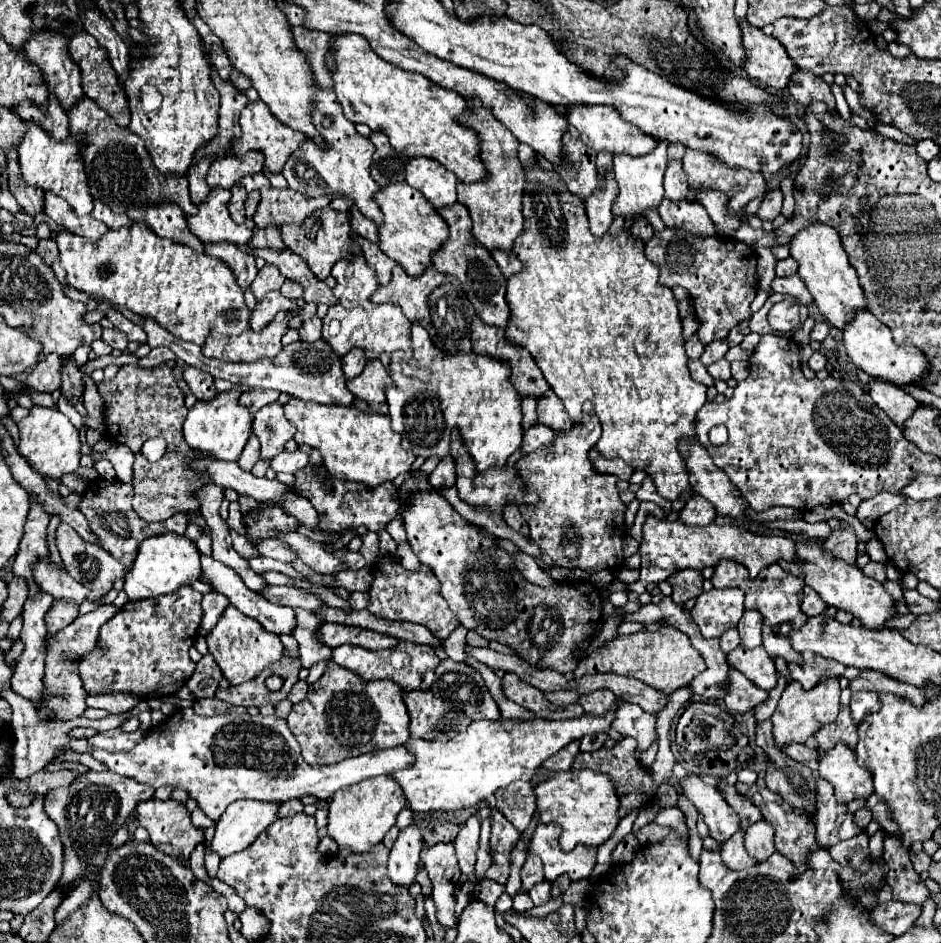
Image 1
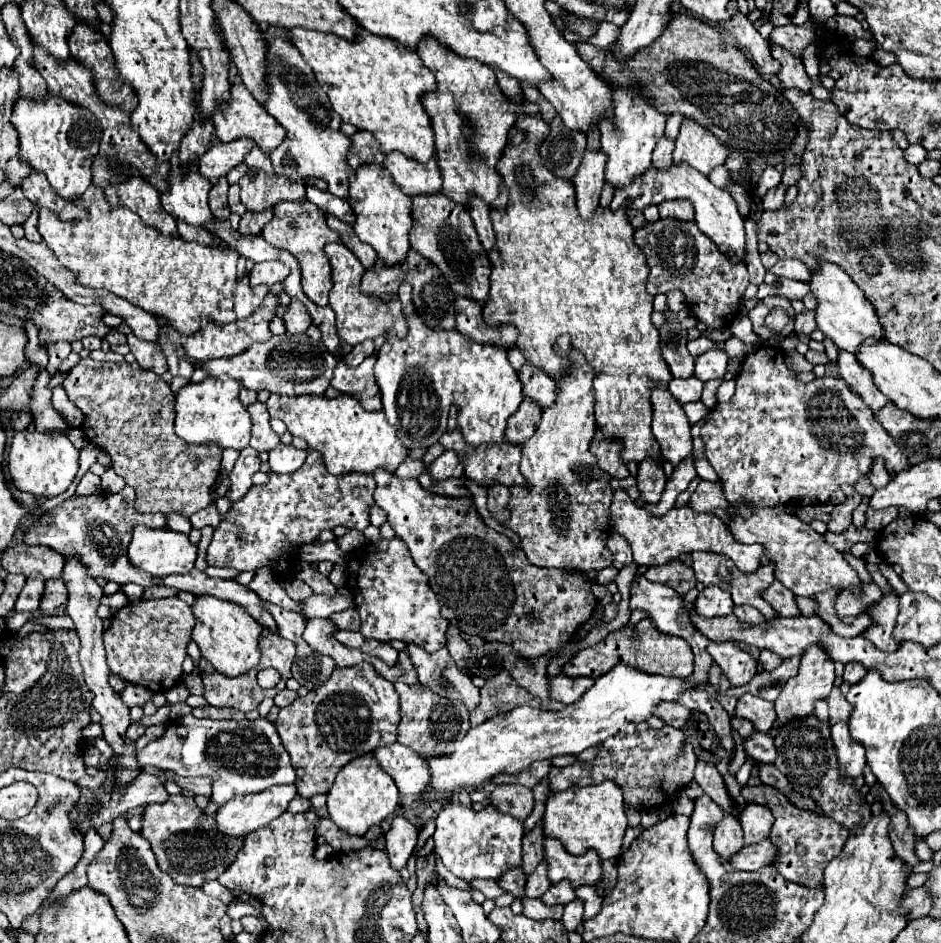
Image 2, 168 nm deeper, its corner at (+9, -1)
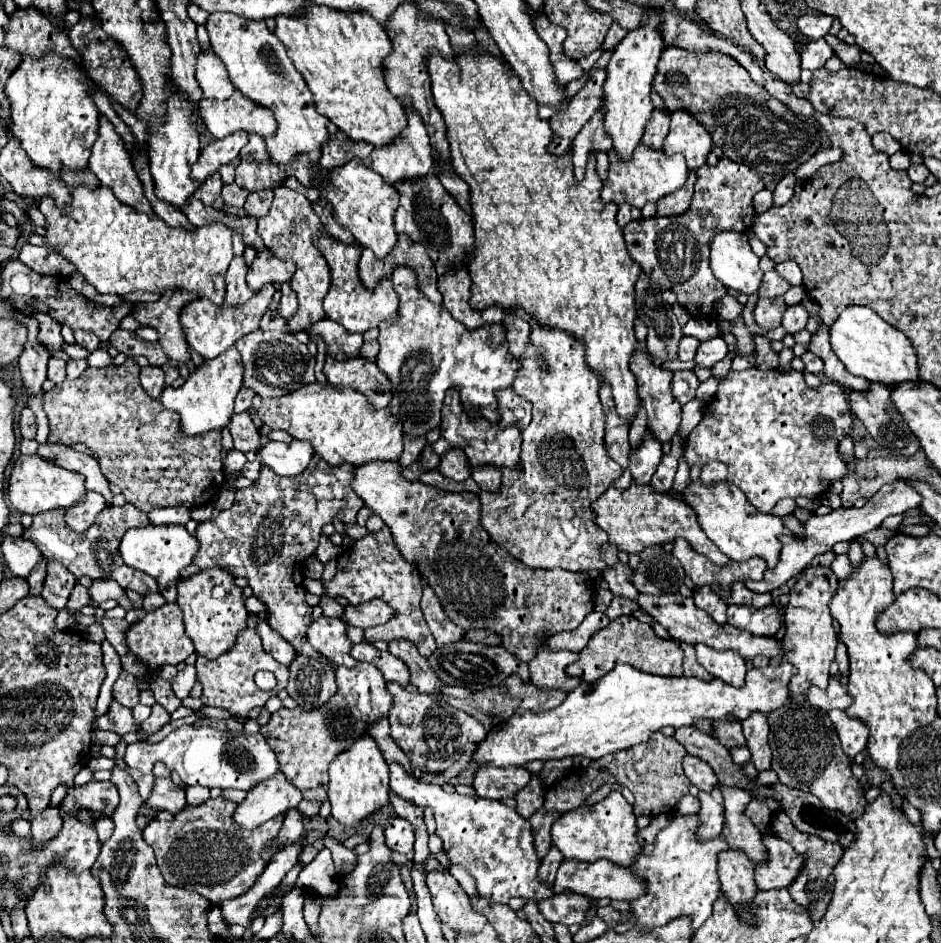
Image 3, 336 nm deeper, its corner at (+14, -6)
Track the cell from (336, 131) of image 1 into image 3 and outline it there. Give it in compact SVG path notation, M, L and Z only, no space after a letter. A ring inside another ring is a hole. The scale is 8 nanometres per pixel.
M232 13L208 15L206 29L210 35L210 45L216 55L224 61L230 81L254 103L268 107L278 123L276 133L266 139L268 155L276 163L288 163L300 153L320 149L328 139L326 123L328 119L316 113L312 93L308 91L304 79L286 55L284 45L274 33L268 31L264 21L250 21Z

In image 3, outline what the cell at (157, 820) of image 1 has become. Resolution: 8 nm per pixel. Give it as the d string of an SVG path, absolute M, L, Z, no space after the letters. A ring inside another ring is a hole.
M216 797L208 799L200 807L188 805L176 815L162 811L148 823L142 835L144 841L154 849L158 867L168 883L196 891L212 903L236 899L256 883L276 855L274 851L264 851L264 843L268 843L268 839L276 839L284 815L256 827L256 831L244 831L232 823L232 811L236 811L236 807L238 803Z

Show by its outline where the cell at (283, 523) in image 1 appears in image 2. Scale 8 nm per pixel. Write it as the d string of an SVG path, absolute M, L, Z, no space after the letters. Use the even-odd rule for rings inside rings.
M311 450L301 470L293 474L271 474L265 486L251 486L241 502L231 506L219 528L215 528L207 548L207 562L239 572L269 566L277 574L289 576L295 561L286 555L285 544L313 542L323 530L333 530L335 526L363 532L369 526L369 508L375 504L375 488L376 482L369 474L329 474L321 454Z

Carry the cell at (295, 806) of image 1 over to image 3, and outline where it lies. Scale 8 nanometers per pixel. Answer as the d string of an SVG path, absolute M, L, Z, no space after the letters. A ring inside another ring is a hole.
M302 799L300 805L298 805L298 811L300 811L304 817L314 817L314 815L318 815L320 807L322 807L322 801L308 801L308 799Z

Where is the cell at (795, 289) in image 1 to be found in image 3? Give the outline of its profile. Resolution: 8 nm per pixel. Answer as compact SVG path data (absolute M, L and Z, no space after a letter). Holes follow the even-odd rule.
M766 271L760 285L760 297L778 297L778 295L784 295L788 289L790 289L788 281L776 275L776 271Z

